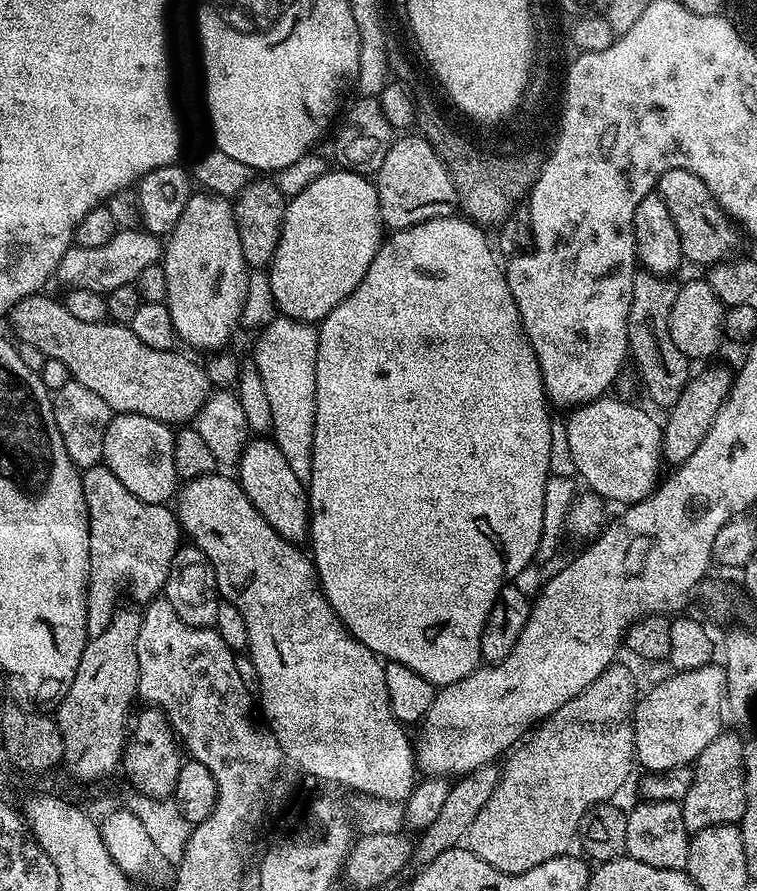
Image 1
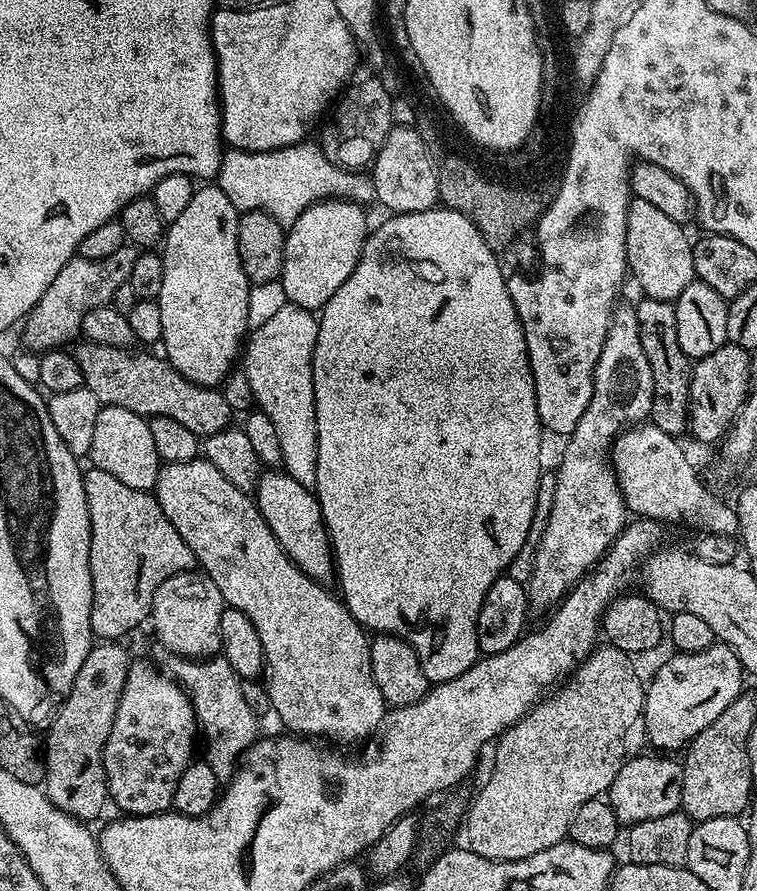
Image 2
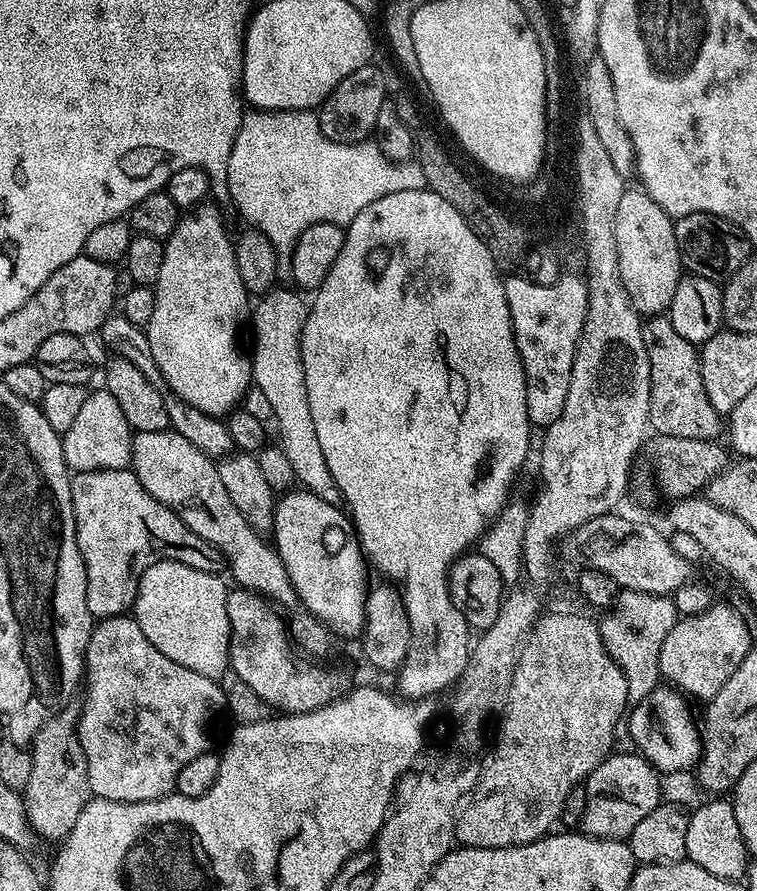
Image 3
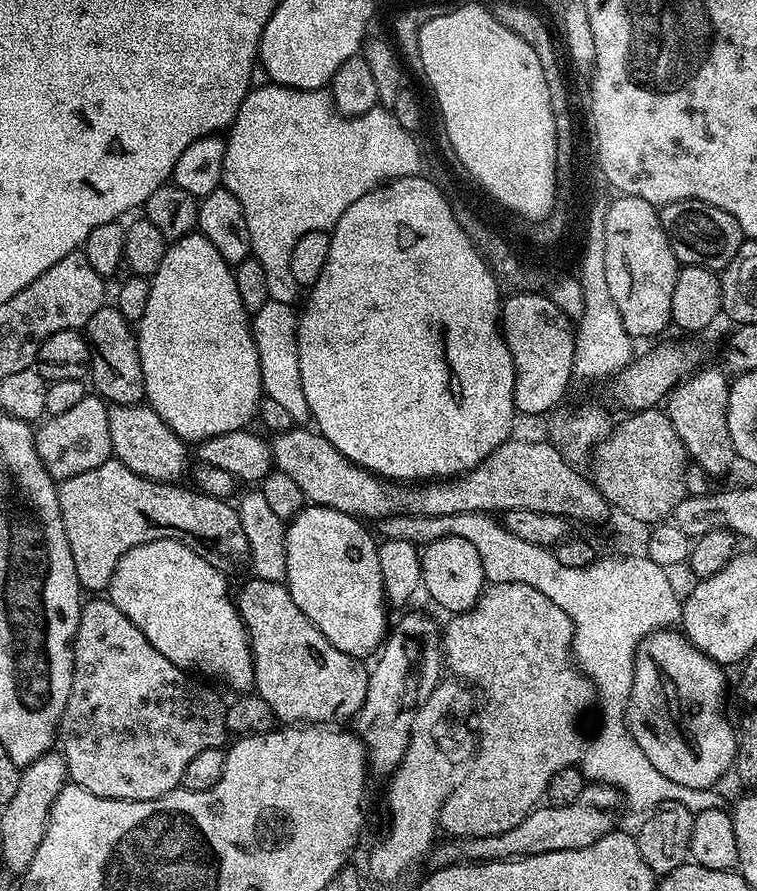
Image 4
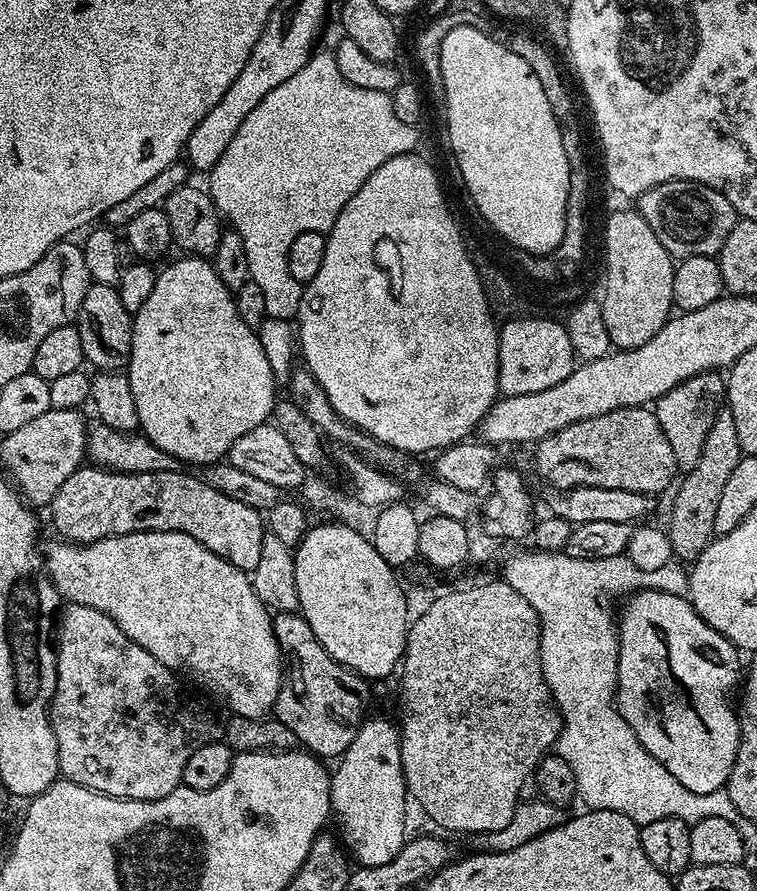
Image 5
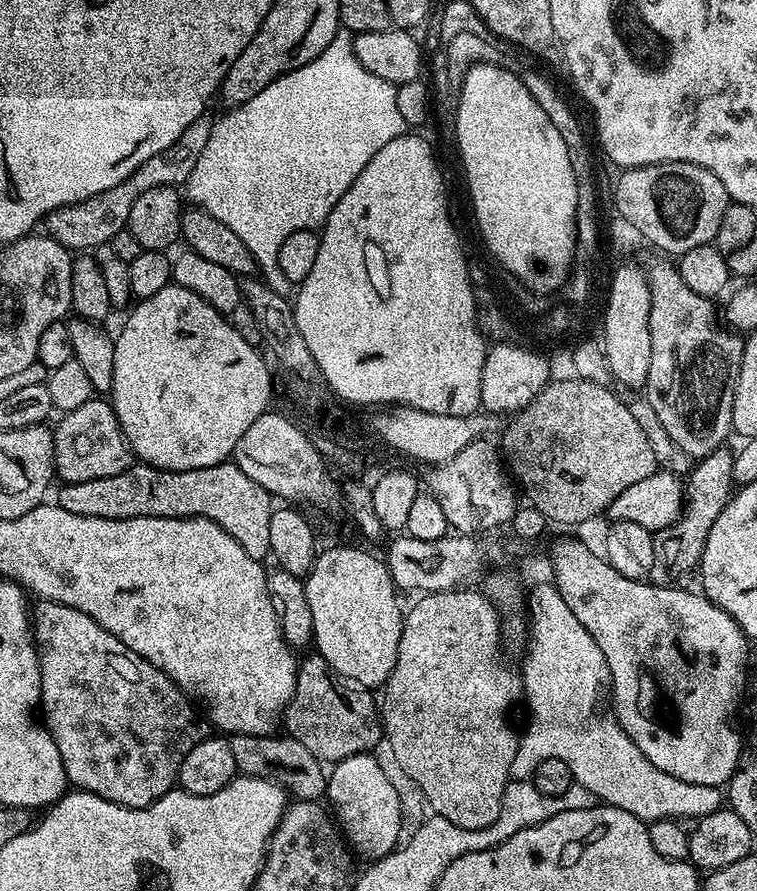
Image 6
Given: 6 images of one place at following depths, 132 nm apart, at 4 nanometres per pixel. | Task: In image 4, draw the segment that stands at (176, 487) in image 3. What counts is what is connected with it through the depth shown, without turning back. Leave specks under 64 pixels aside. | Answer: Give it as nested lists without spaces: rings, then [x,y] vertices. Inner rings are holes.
[[[118,404],[109,407],[108,417],[113,457],[121,460],[130,470],[134,470],[134,474],[151,480],[176,482],[181,479],[179,476],[184,471],[184,475],[189,471],[189,445],[180,440],[178,434],[174,434],[170,426],[166,426],[166,422],[162,422],[162,418],[158,418],[158,414],[151,408]]]

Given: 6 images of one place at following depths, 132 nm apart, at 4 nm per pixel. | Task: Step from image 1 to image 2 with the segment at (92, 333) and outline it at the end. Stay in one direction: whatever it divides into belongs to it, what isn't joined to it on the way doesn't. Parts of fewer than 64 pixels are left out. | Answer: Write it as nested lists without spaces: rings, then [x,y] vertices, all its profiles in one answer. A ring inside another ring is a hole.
[[[84,342],[81,345],[80,349],[75,349],[74,355],[78,366],[82,366],[84,387],[94,390],[94,398],[98,398],[101,405],[122,406],[145,418],[169,416],[174,418],[174,422],[182,422],[182,426],[186,426],[186,430],[190,430],[197,438],[213,436],[233,423],[234,413],[219,387],[195,384],[193,380],[182,375],[163,355],[157,354],[155,356],[152,353],[155,351],[152,350],[131,352],[133,349],[128,346],[119,348],[118,346],[106,346],[91,342]]]

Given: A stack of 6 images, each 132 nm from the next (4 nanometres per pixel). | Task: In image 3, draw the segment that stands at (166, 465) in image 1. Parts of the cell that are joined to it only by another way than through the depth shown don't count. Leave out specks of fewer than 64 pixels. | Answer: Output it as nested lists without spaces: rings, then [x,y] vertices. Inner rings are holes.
[[[100,386],[98,390],[89,391],[86,402],[78,418],[74,418],[74,426],[62,433],[62,450],[73,473],[90,470],[118,470],[128,468],[132,463],[132,437],[134,429],[128,425],[122,406],[118,406],[114,394]]]

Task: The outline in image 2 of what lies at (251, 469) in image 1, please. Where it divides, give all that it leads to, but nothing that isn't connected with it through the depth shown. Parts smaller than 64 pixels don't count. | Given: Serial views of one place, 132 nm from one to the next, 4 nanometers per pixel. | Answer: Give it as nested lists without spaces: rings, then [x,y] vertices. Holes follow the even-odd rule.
[[[268,470],[260,477],[254,493],[256,508],[262,514],[262,518],[270,526],[274,538],[284,547],[284,553],[294,561],[311,580],[321,582],[331,581],[334,576],[334,557],[332,555],[332,543],[328,541],[328,532],[324,529],[324,519],[320,504],[316,500],[313,489],[303,488],[294,478],[290,478],[283,470]]]

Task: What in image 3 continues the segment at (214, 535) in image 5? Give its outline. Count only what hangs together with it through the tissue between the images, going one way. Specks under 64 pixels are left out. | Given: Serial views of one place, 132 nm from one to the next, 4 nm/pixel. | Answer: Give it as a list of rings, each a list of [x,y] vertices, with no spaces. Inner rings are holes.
[[[128,468],[75,473],[72,505],[78,550],[86,566],[86,606],[97,621],[125,615],[136,603],[138,574],[159,560],[177,560],[203,572],[225,571],[224,555],[162,506]]]

